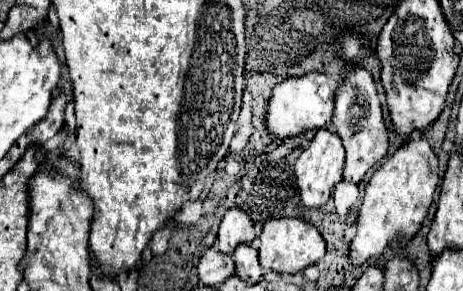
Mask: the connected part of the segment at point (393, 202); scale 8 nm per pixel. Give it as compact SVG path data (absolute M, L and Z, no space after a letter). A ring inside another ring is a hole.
M424 139L406 141L398 151L384 161L366 187L366 195L358 213L358 231L350 243L350 261L354 265L366 259L380 259L382 251L396 237L412 237L422 225L428 207L432 205L434 191L438 185L438 155L432 145Z

